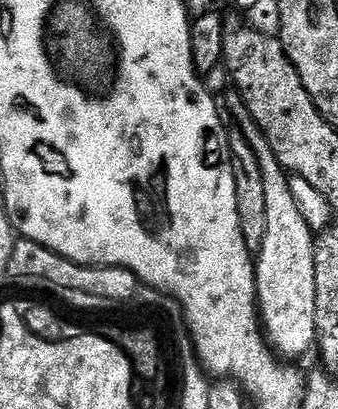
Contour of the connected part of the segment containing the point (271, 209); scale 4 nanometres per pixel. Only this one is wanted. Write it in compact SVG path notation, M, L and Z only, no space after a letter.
M236 93L230 95L229 111L237 118L236 126L245 134L251 149L255 149L255 157L259 157L259 169L263 169L263 186L267 193L267 237L263 237L263 245L255 255L257 305L263 334L278 356L293 361L296 355L312 352L317 339L313 256L315 233L307 225L307 221L303 221L303 213L299 213L299 205L291 194L290 176L275 157L275 153L271 153L267 137L254 123L241 96Z

